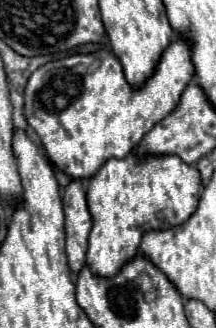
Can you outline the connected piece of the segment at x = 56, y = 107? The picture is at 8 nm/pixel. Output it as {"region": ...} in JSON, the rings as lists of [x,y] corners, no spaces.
{"region":[[[179,39],[165,49],[153,77],[147,79],[147,83],[143,83],[137,89],[129,87],[129,83],[123,75],[121,63],[111,51],[103,49],[99,53],[91,53],[91,55],[71,55],[71,57],[51,61],[51,63],[39,67],[31,75],[31,79],[27,81],[25,91],[23,91],[23,97],[25,97],[23,113],[25,113],[27,123],[39,135],[49,161],[59,171],[63,171],[65,175],[69,175],[73,179],[87,179],[87,177],[95,175],[107,159],[127,157],[139,145],[143,135],[177,107],[179,95],[183,93],[187,83],[193,79],[193,73],[195,73],[195,69],[191,63],[191,47],[185,39]]]}

